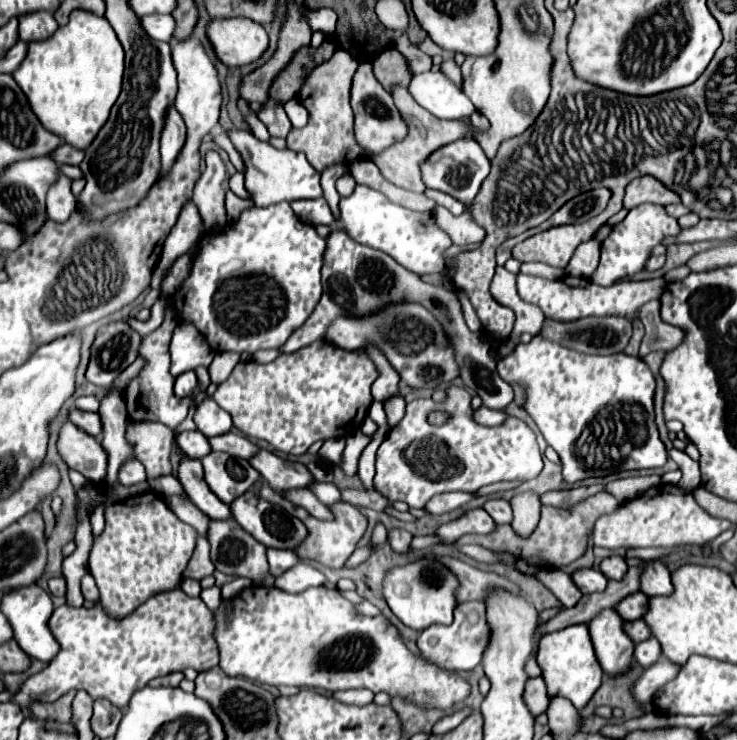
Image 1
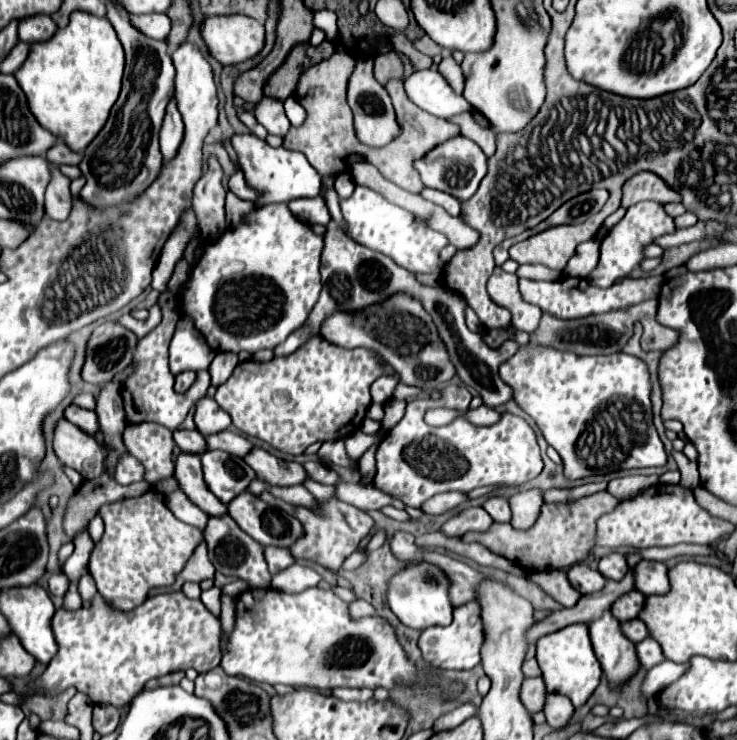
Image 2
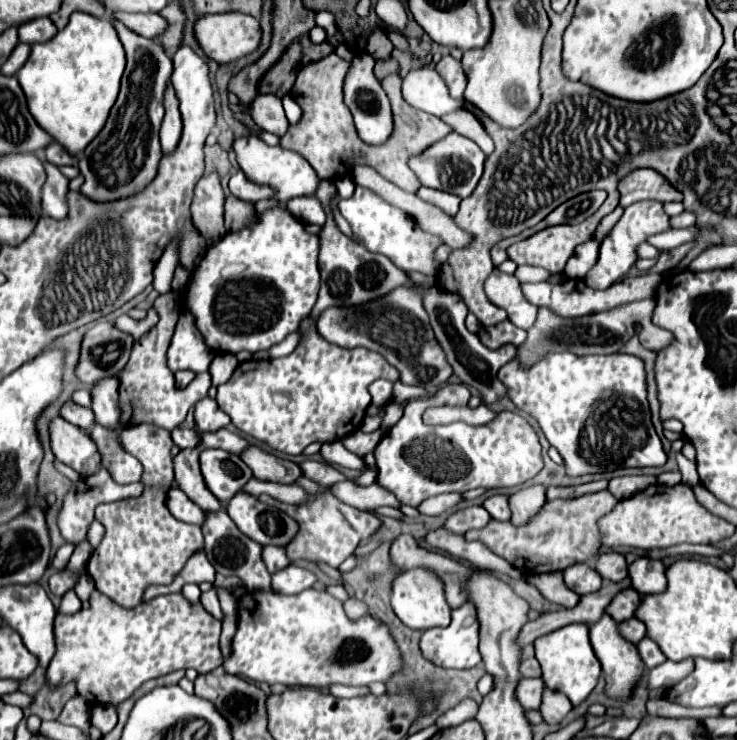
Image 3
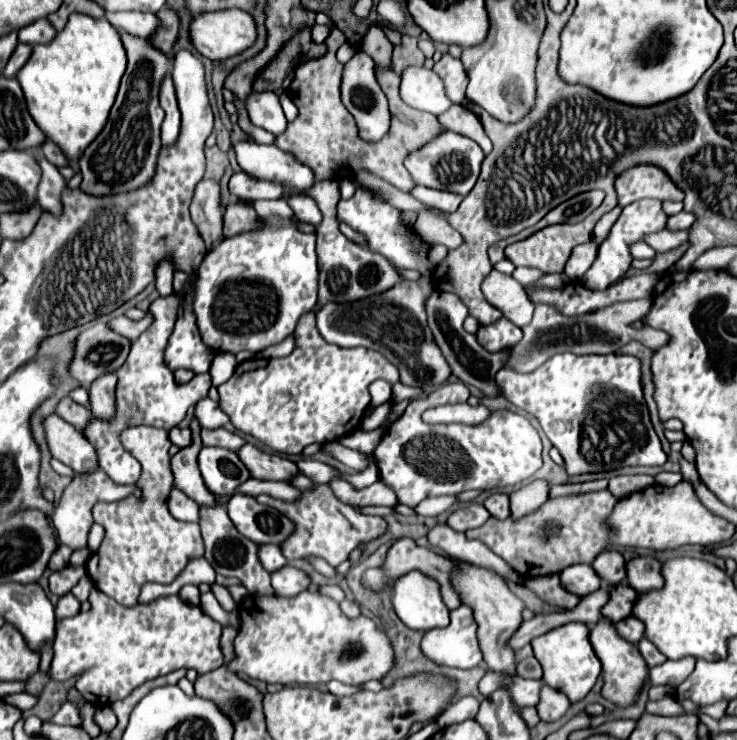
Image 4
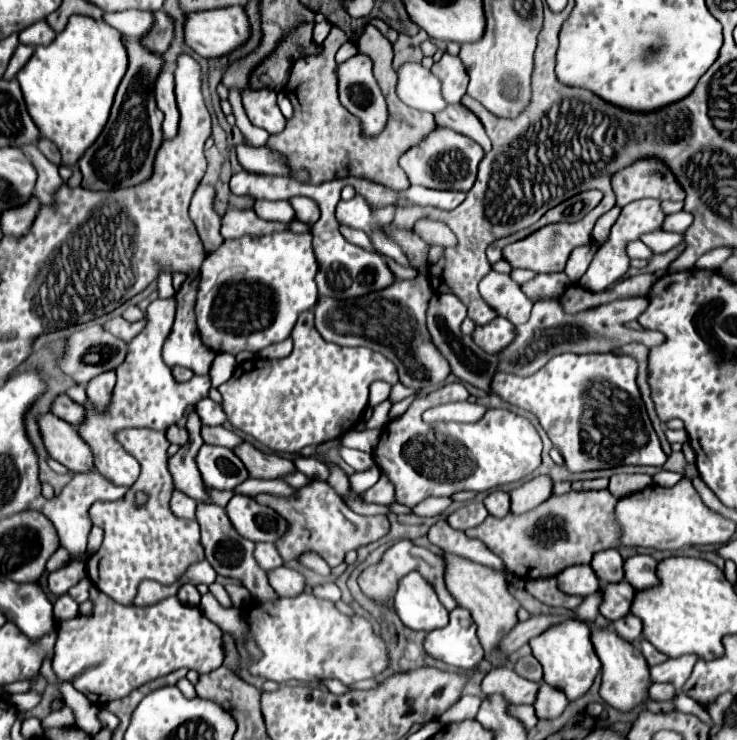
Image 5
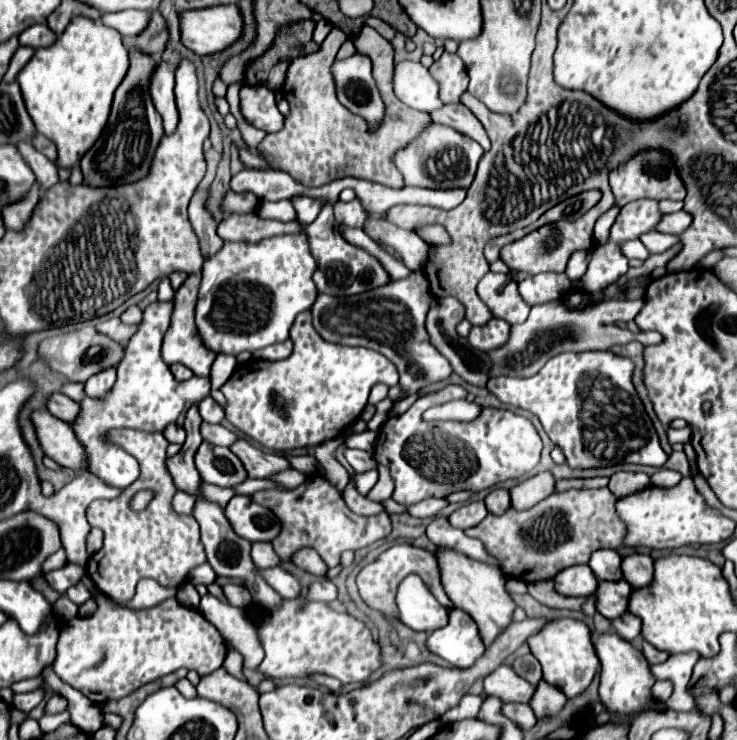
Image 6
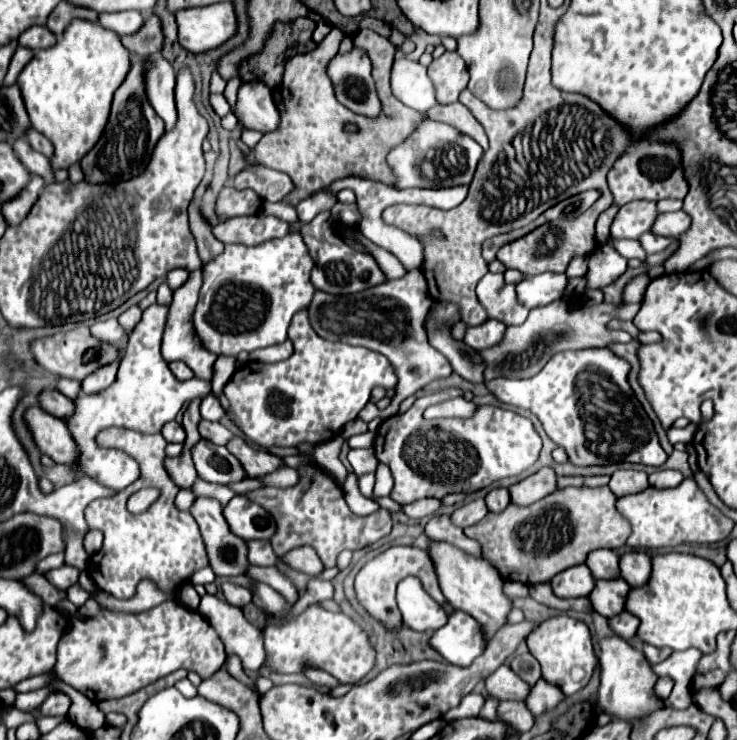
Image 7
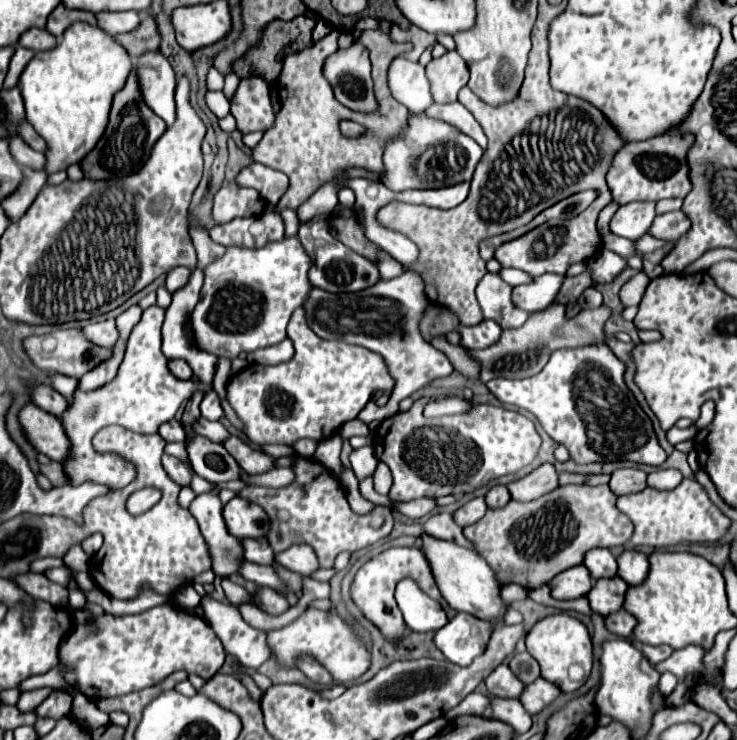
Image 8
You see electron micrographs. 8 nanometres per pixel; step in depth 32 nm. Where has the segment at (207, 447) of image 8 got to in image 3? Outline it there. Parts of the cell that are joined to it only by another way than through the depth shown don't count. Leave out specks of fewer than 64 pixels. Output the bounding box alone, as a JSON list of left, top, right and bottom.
[200,450,254,504]

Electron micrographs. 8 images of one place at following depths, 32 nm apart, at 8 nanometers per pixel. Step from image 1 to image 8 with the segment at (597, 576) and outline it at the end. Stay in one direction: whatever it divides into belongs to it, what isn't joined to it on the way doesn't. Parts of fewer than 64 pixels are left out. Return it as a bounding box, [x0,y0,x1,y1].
[548,564,594,600]

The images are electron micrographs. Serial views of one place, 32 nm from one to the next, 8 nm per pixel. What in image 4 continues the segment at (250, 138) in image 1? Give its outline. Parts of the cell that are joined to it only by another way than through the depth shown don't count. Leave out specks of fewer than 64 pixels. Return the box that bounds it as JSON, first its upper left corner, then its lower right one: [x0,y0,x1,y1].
[234,140,316,200]

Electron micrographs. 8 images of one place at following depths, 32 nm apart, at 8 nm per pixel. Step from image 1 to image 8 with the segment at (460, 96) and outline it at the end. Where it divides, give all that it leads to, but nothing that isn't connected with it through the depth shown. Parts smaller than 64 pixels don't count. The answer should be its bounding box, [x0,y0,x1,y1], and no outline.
[388,58,434,112]

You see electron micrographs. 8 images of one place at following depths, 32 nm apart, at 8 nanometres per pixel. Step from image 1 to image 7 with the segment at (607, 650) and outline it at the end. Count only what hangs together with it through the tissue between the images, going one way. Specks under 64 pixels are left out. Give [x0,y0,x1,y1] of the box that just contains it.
[598,636,662,720]

